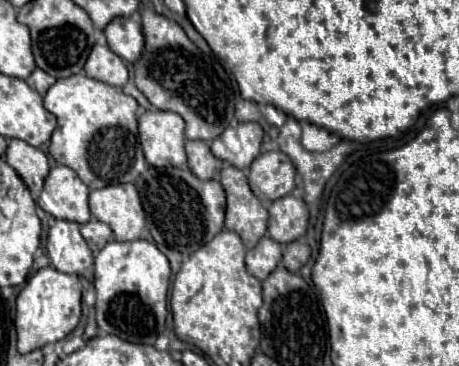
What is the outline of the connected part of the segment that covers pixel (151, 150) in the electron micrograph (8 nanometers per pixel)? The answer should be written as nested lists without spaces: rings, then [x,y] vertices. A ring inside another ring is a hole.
[[[146,111],[140,115],[140,143],[152,167],[180,167],[186,163],[184,119],[172,111]]]

